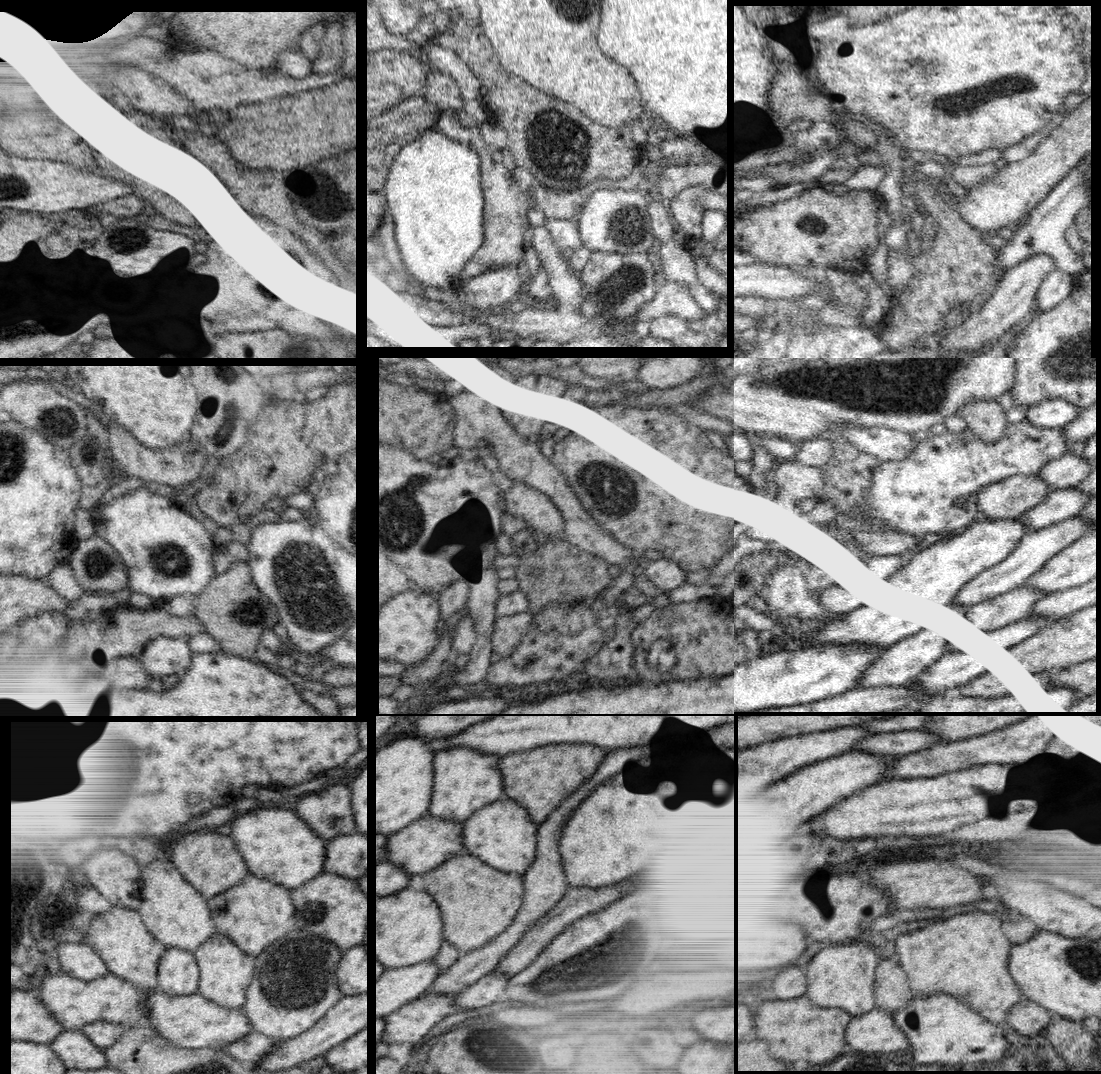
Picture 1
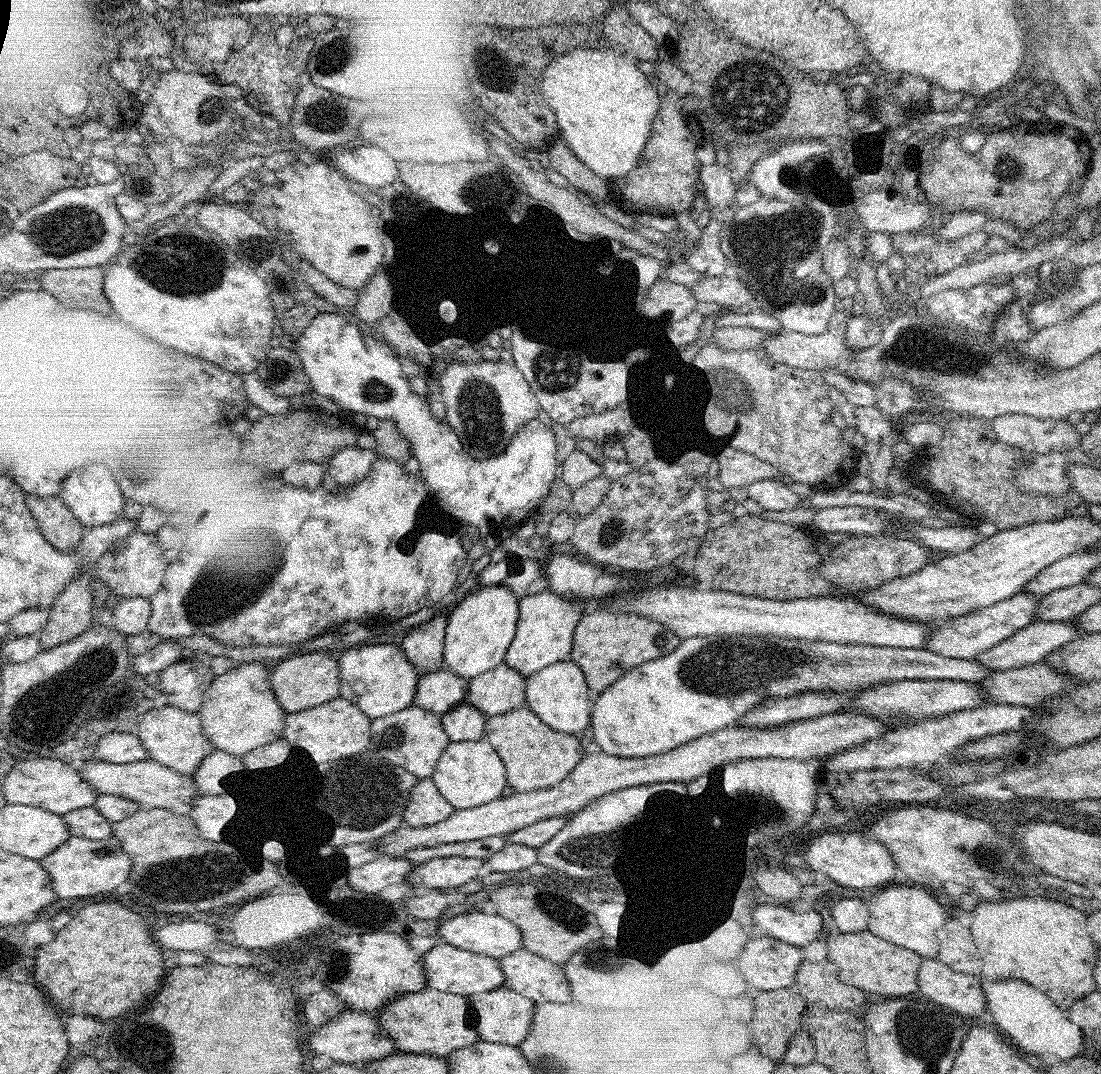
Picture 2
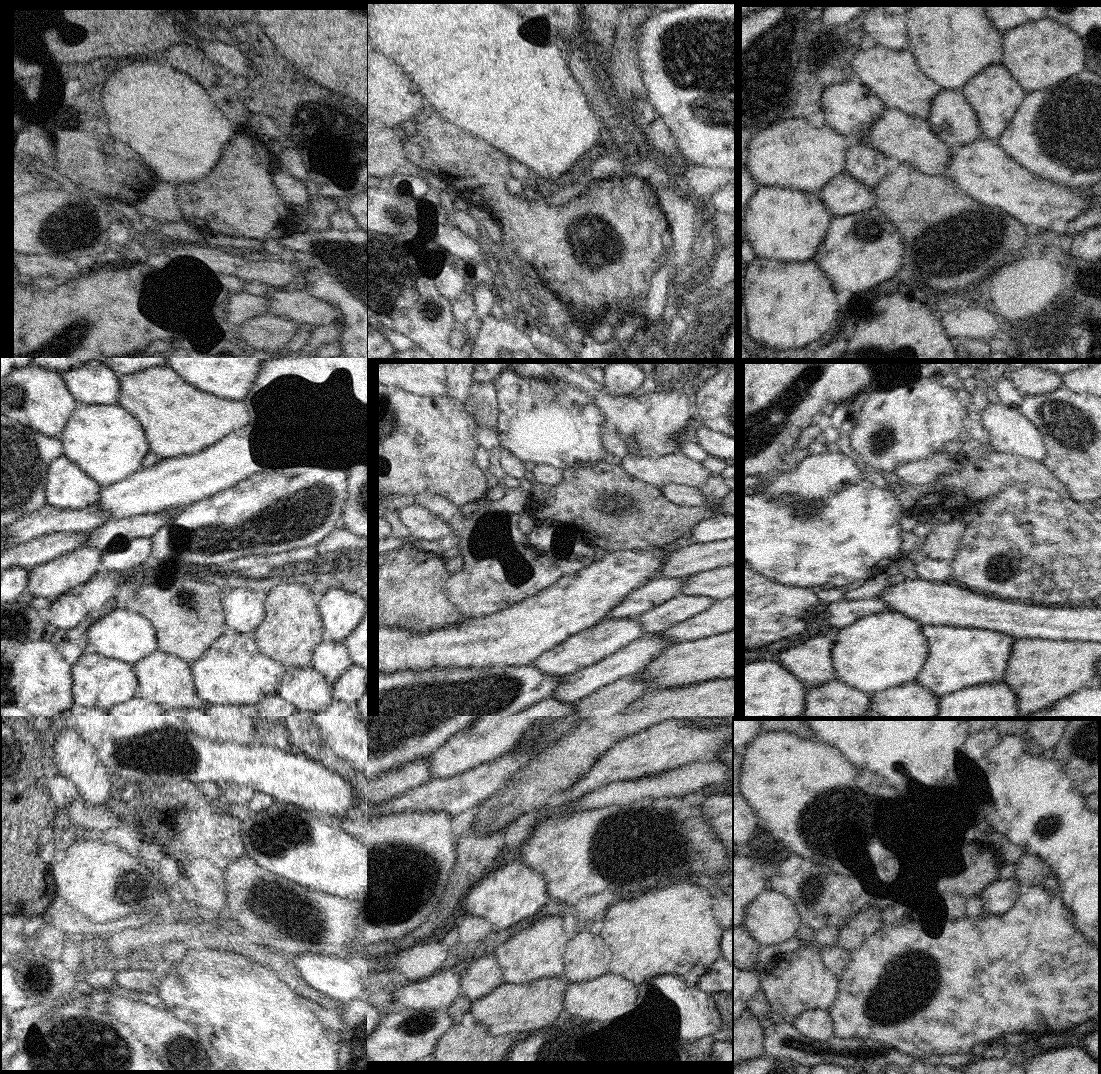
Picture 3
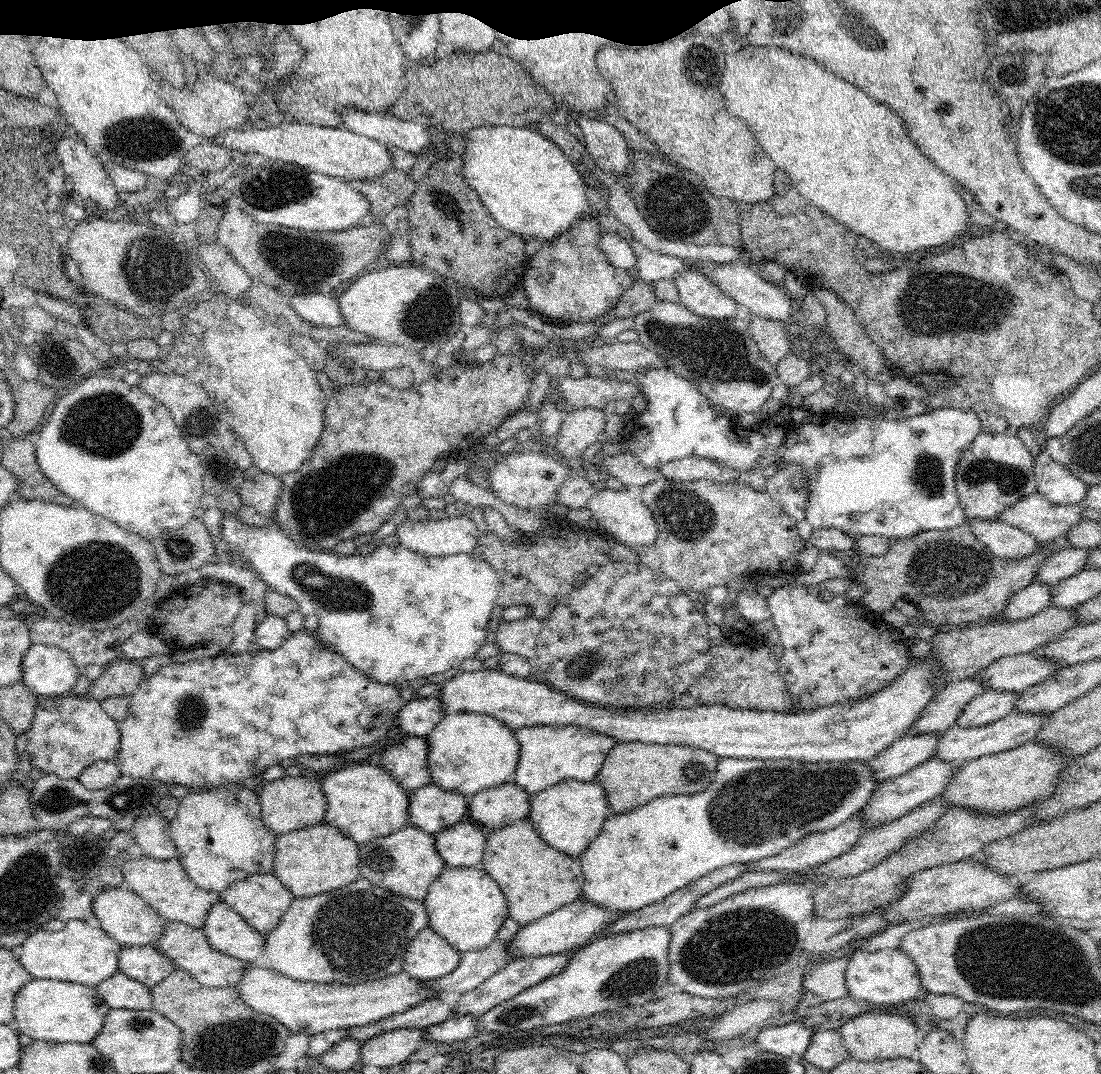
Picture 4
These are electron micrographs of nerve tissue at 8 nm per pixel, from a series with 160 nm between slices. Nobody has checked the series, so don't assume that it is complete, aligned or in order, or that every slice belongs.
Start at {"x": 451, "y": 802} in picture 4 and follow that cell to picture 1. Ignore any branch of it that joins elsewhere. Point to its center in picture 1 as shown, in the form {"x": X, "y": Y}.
{"x": 351, "y": 856}

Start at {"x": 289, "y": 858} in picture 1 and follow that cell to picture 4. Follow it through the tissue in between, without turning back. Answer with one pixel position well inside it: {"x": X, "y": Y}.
{"x": 365, "y": 802}

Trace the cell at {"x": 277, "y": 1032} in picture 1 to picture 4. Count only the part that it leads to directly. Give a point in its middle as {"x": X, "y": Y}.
{"x": 361, "y": 933}

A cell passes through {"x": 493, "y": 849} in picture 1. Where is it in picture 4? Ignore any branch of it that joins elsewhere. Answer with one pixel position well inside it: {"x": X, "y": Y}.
{"x": 569, "y": 817}

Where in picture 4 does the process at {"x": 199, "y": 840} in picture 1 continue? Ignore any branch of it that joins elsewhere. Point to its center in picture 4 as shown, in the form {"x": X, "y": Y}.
{"x": 290, "y": 803}

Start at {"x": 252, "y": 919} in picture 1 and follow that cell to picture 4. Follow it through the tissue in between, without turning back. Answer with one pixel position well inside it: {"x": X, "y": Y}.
{"x": 318, "y": 860}

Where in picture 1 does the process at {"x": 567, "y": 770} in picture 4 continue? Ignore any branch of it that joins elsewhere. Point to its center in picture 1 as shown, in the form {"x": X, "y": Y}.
{"x": 464, "y": 782}

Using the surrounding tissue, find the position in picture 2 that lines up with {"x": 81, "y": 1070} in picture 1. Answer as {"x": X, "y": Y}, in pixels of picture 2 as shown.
{"x": 74, "y": 838}

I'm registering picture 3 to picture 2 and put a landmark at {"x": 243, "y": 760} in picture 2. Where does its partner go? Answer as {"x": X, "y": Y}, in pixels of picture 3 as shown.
{"x": 961, "y": 97}

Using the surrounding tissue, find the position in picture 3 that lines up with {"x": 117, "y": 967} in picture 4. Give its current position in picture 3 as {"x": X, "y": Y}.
{"x": 853, "y": 164}

